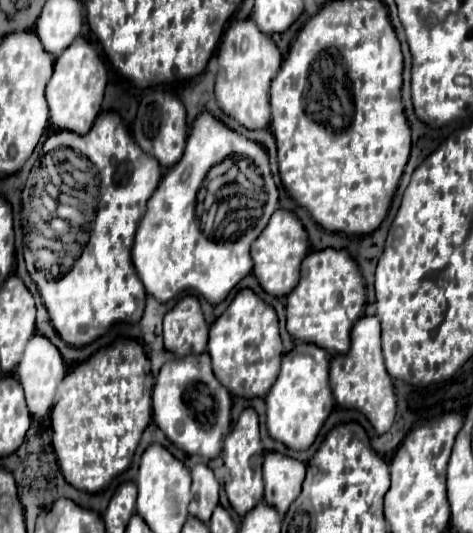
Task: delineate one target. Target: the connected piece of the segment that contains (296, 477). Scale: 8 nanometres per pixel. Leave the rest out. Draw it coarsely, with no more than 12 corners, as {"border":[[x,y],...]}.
{"border":[[264,456],[264,502],[284,516],[302,490],[306,466]]}

